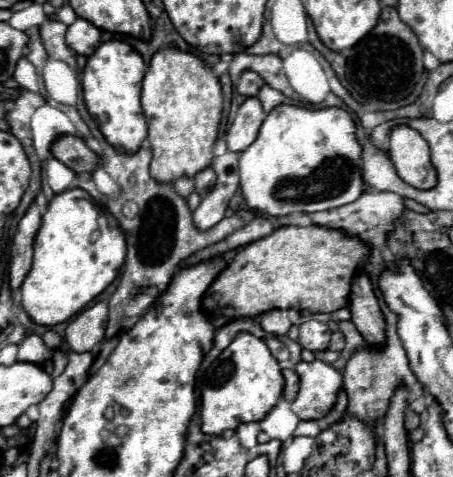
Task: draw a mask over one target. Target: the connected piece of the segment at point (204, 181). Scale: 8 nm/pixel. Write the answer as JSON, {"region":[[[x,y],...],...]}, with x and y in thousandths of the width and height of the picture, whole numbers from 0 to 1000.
{"region":[[[461,348],[461,352],[444,356],[444,361],[435,361],[426,377],[430,377],[430,398],[435,398],[435,407],[448,411],[448,407],[457,407],[457,403],[470,394],[470,386],[475,386],[475,361],[470,361],[470,352]]]}

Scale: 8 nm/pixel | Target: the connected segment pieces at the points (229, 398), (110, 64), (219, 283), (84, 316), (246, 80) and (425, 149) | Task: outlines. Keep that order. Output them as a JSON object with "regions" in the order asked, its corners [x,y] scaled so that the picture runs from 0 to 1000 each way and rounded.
{"regions":[[[[550,696],[523,700],[523,709],[483,742],[483,751],[453,780],[453,801],[448,801],[448,818],[444,818],[444,885],[448,885],[444,897],[448,897],[448,906],[483,914],[497,901],[519,901],[532,885],[558,885],[558,881],[585,876],[585,868],[620,834],[625,809],[629,809],[629,797],[625,797],[620,771],[616,771],[611,755],[598,746],[585,713],[576,713]]],[[[272,84],[227,88],[196,122],[183,147],[183,201],[196,239],[214,252],[227,285],[254,310],[302,319],[325,289],[325,256],[311,235],[311,172],[320,159],[320,130],[302,105]]],[[[625,474],[545,512],[461,600],[448,646],[497,667],[558,667],[603,646],[740,654],[770,637],[775,591],[819,520],[757,482],[717,474]]],[[[210,633],[152,671],[143,688],[143,713],[161,738],[196,738],[232,704],[236,637]]],[[[545,147],[545,151],[536,151],[532,164],[528,164],[523,193],[536,197],[536,201],[567,201],[567,193],[572,193],[572,184],[576,184],[581,176],[585,176],[585,168],[581,168],[567,151]]],[[[876,260],[859,273],[859,331],[872,344],[885,377],[916,394],[951,394],[960,386],[960,361],[951,361],[947,302],[938,289],[903,268]]]]}

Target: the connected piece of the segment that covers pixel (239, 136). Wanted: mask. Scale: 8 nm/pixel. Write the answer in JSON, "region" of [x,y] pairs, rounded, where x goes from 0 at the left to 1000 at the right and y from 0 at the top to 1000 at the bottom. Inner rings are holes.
{"region":[[[545,205],[528,231],[523,243],[501,273],[501,306],[514,319],[536,319],[545,306],[554,306],[567,289],[567,277],[585,252],[585,235],[576,226],[572,205]]]}

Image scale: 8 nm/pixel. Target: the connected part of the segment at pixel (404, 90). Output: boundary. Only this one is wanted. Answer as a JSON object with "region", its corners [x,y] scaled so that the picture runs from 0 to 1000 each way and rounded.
{"region":[[[850,13],[832,55],[766,113],[766,168],[801,205],[885,210],[903,201],[934,155],[934,101],[916,67],[881,42],[872,17]]]}

